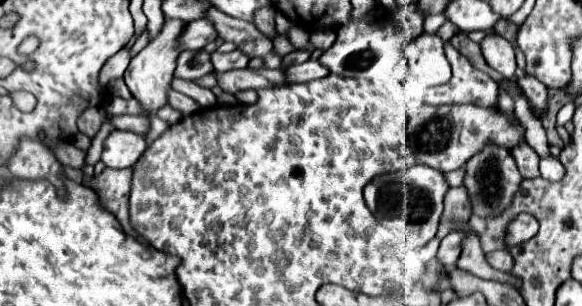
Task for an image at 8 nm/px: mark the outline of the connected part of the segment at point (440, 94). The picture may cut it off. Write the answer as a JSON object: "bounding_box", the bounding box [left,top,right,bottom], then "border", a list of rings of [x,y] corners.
{"bounding_box":[425,41,499,109],"border":[[[445,41],[445,55],[451,63],[453,77],[449,83],[431,87],[425,93],[427,105],[457,105],[473,103],[479,107],[497,109],[499,85],[483,71],[475,69],[449,41]]]}

